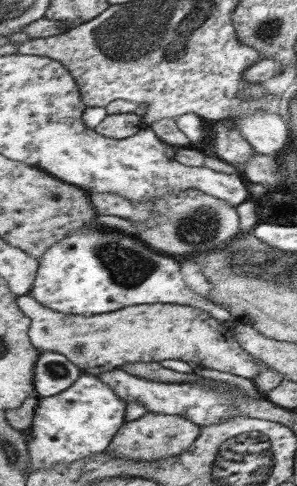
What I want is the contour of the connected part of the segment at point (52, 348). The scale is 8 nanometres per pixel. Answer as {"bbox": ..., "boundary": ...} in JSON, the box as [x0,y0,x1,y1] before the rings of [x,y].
{"bbox":[17,294,266,379],"boundary":[[[28,294],[18,296],[17,304],[28,318],[31,317],[33,346],[41,352],[55,352],[67,357],[81,369],[81,373],[95,373],[95,377],[128,364],[159,362],[161,359],[193,361],[199,368],[224,371],[245,379],[252,379],[266,369],[253,356],[249,357],[235,341],[232,321],[220,322],[196,307],[164,303],[139,304],[99,317],[83,317],[59,313],[49,306],[43,306]]]}

